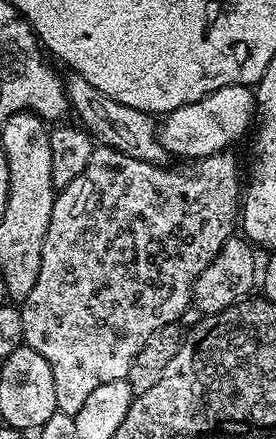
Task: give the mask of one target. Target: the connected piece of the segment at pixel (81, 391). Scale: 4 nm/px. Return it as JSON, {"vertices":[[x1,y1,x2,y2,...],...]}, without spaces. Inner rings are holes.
{"vertices":[[104,145,94,146,91,153,91,161,87,165,87,169,83,169,83,173,79,177,75,177,75,181,71,181,71,185,60,188,56,192,53,208,51,209,51,221,47,225,47,237,43,241,43,261,39,265,39,281,35,281,35,289,31,289,31,293,20,304,21,316,23,317,23,337,25,338,24,346,35,349,35,353,39,353,47,360,47,365,51,365,51,377,55,377,55,401,57,402,58,411,65,414,75,416,79,413,79,409,83,409,83,401,87,401,87,397,91,397,91,393,95,393,95,389,99,389,99,385,107,385,107,381,119,381,120,379,129,378,129,370,131,369,131,361,139,353,139,349,147,341,147,337,151,337,151,333,155,333,163,325,168,323,177,323,180,315,184,313,193,303,193,286,199,277,199,273,203,273,203,269,207,269,207,265,211,265,211,261,221,252,223,245,239,227,239,204,243,199,243,183,237,180,237,159,233,156,232,150,222,151,219,155,209,155,206,159,196,160,197,179,193,175,184,175,181,171,168,171,168,166,148,163,147,161,139,161,135,157,127,157,123,153,119,153,115,149]]}

